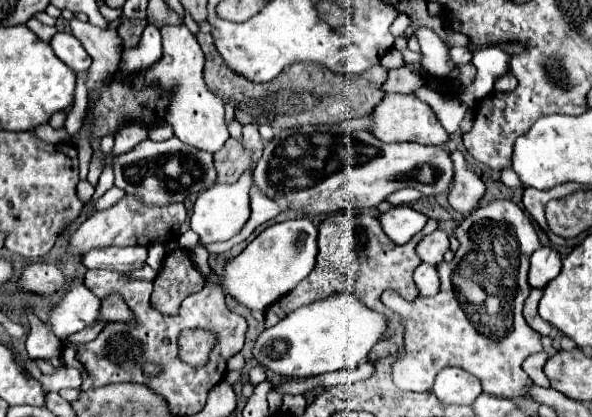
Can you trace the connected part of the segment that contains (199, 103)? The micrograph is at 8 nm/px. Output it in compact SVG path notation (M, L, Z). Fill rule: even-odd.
M165 25L161 27L161 37L163 37L163 59L159 59L153 69L147 69L147 75L135 75L131 79L131 85L135 89L143 89L147 85L161 85L163 89L167 89L171 93L171 103L165 119L167 123L173 125L175 137L183 139L187 145L195 145L199 149L217 153L231 135L225 125L223 99L211 93L211 89L203 79L205 55L195 35L189 29Z

